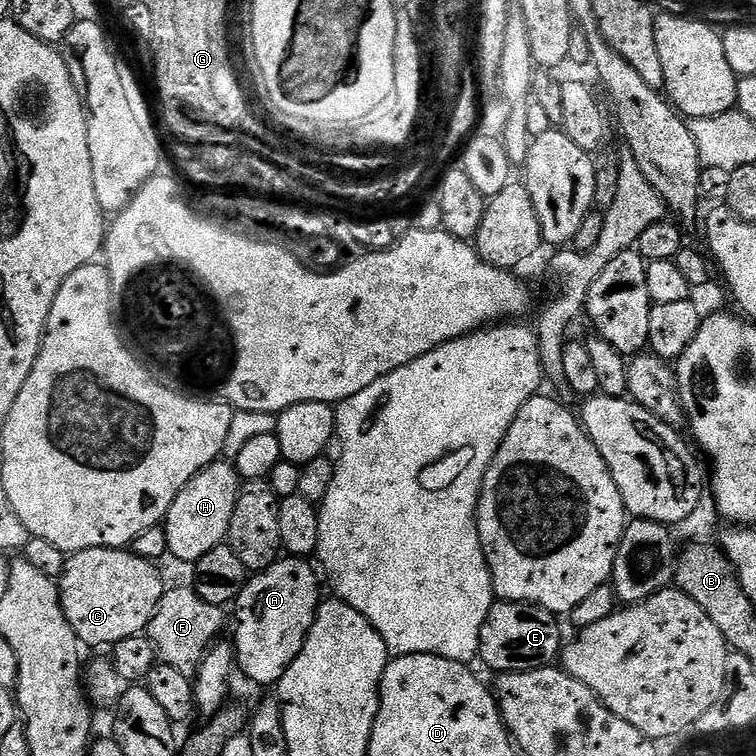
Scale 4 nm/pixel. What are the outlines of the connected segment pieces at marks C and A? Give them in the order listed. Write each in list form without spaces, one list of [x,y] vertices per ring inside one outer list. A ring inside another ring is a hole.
[[[91,548],[71,553],[64,561],[64,572],[58,581],[60,605],[80,639],[81,645],[108,644],[114,646],[131,636],[141,635],[154,618],[166,591],[166,583],[153,561],[142,558],[137,552],[124,548]]]
[[[304,558],[277,559],[269,568],[249,575],[242,594],[236,599],[235,663],[261,686],[279,685],[290,662],[298,658],[310,634],[310,626],[314,626],[316,612],[322,603],[321,577],[308,563]]]

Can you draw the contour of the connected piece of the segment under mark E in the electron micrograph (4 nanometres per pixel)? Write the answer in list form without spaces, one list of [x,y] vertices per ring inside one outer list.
[[[500,600],[493,603],[490,614],[480,635],[479,659],[496,674],[505,672],[529,672],[535,668],[546,668],[557,663],[562,652],[560,624],[557,613],[537,604],[523,604]]]

